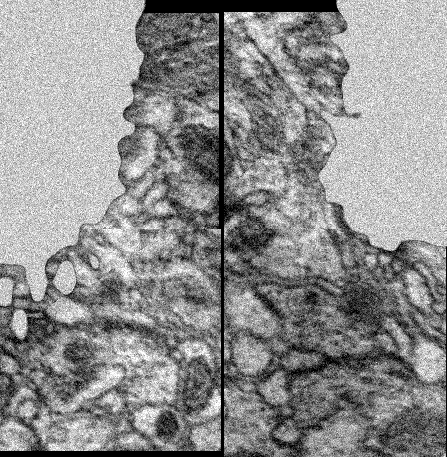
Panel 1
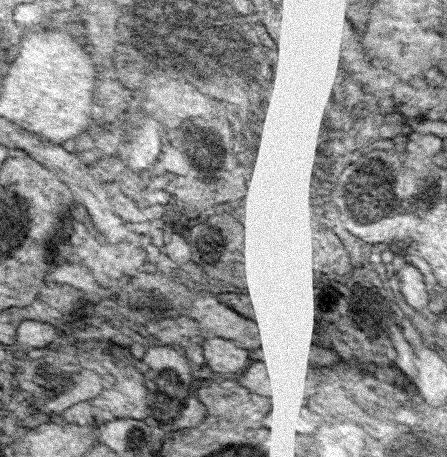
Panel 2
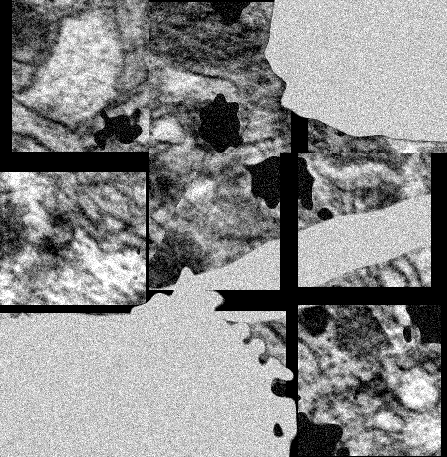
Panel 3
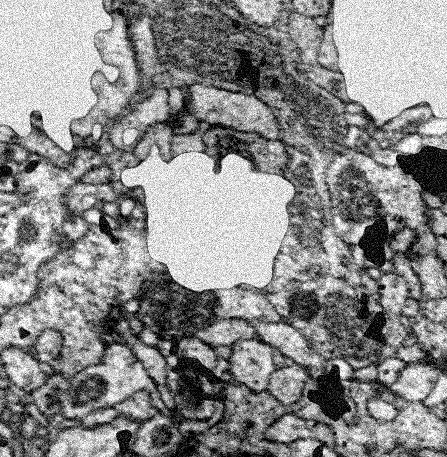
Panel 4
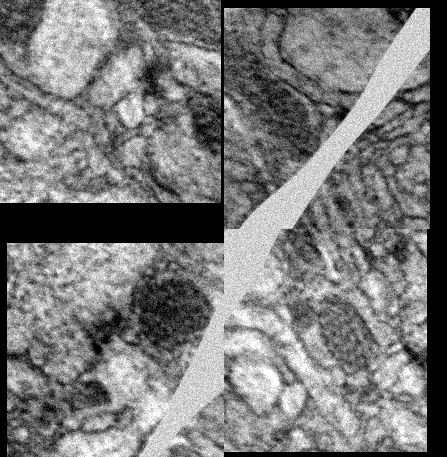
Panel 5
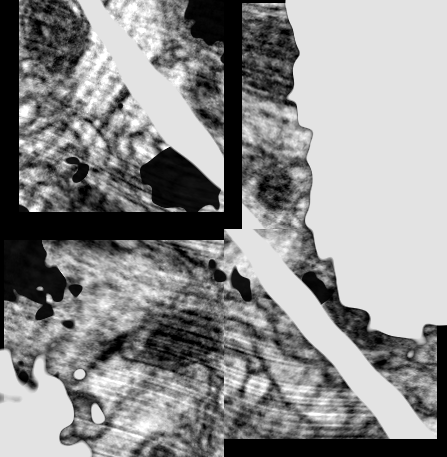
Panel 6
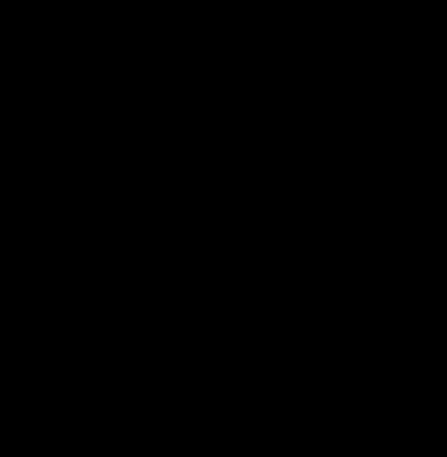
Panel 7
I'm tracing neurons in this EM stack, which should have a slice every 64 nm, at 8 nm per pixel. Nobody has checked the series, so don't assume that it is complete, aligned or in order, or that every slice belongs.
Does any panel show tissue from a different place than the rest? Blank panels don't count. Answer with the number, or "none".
none

